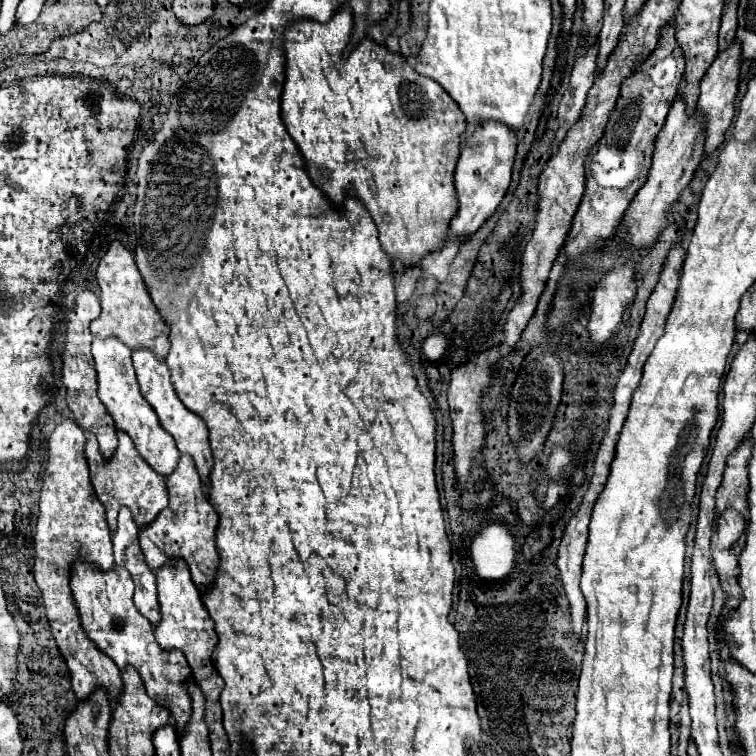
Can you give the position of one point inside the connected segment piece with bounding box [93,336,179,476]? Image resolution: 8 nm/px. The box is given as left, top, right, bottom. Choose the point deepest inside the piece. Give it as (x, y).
(118, 389)

